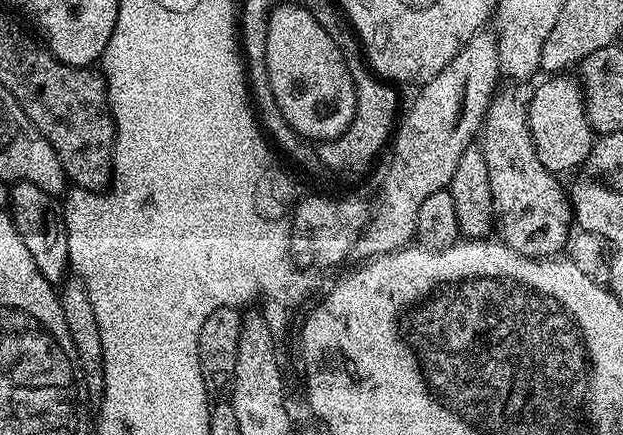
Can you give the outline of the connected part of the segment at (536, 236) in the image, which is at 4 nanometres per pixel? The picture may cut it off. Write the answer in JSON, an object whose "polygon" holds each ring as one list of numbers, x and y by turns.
{"polygon":[[496,93,492,98,487,117,481,127,481,149,485,165,489,168,489,188,493,192,494,217,497,219,497,234,503,245,525,258,555,256,567,242,567,225,573,222,571,200,560,179,551,174,541,160,537,160,537,148,533,144,531,129,527,123,527,108,524,99,515,94]]}

